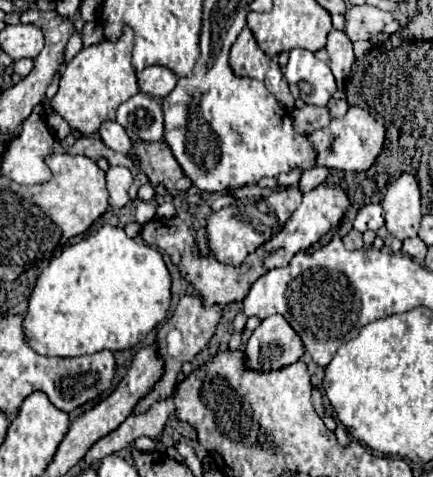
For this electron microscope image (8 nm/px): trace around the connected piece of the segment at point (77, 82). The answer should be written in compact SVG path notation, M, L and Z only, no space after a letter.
M124 25L122 37L118 41L100 41L96 45L84 47L62 71L60 89L52 99L52 109L62 115L72 129L90 135L100 129L104 121L116 119L116 109L120 103L128 101L138 93L136 71L132 67L132 47L134 35L132 29Z

